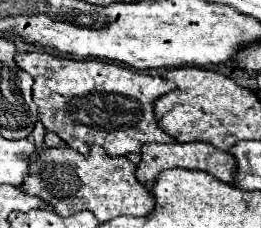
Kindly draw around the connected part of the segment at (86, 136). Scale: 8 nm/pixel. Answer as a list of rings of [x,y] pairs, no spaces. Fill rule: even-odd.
[[[24,52],[24,54],[16,54],[16,62],[34,78],[32,94],[38,106],[40,122],[46,126],[48,132],[56,132],[70,148],[78,150],[80,154],[88,154],[92,144],[104,146],[110,156],[140,154],[146,142],[172,142],[174,140],[170,134],[166,134],[158,126],[158,120],[154,114],[154,102],[158,100],[158,96],[164,96],[176,88],[174,82],[170,80],[164,80],[160,76],[140,74],[132,68],[106,62],[100,58],[78,60],[78,58],[62,58],[48,52]]]

